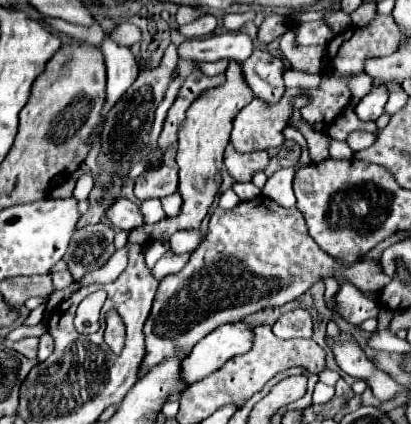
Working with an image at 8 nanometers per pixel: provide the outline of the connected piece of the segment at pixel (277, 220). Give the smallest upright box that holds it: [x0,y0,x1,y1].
[141,196,391,376]

